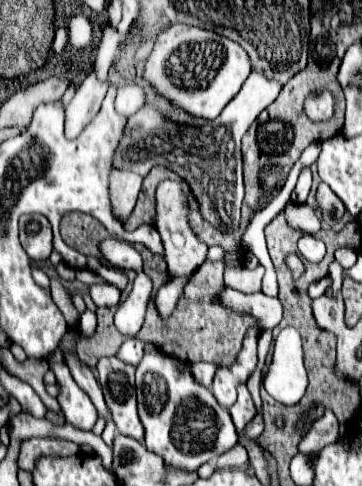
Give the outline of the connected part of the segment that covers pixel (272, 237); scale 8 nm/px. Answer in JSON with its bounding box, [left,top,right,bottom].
[266,215,300,255]

